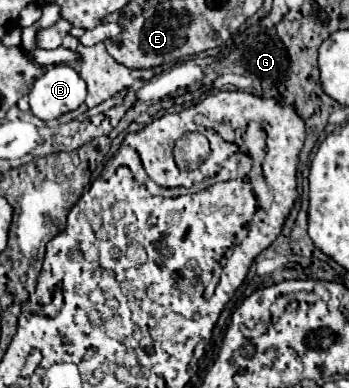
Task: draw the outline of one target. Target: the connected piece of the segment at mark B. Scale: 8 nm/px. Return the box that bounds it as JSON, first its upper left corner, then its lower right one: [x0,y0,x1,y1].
[30,65,86,121]

